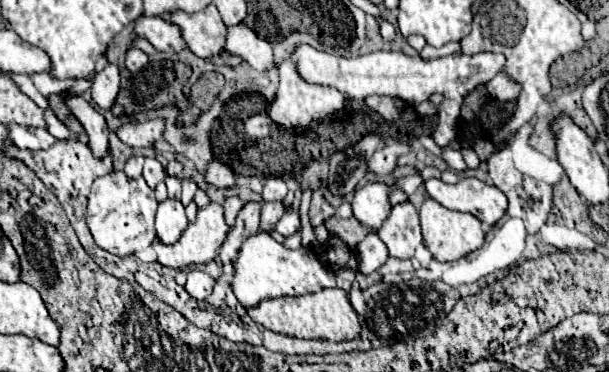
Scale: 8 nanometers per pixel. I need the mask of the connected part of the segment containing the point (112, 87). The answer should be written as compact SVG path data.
M108 63L104 71L96 73L94 85L92 85L92 99L98 107L110 109L114 105L114 99L120 89L120 69L116 63Z

